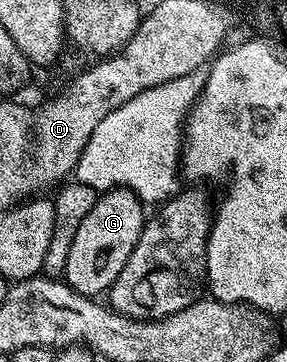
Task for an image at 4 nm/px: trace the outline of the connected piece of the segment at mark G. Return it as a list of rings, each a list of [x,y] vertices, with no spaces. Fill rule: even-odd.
[[[104,190],[96,197],[89,216],[81,220],[81,228],[77,228],[77,236],[73,236],[73,244],[69,248],[65,281],[72,290],[88,296],[99,296],[102,290],[103,293],[110,291],[121,268],[125,268],[129,256],[133,256],[133,248],[137,248],[137,240],[141,236],[145,221],[143,210],[145,210],[144,203],[140,202],[131,190]]]

